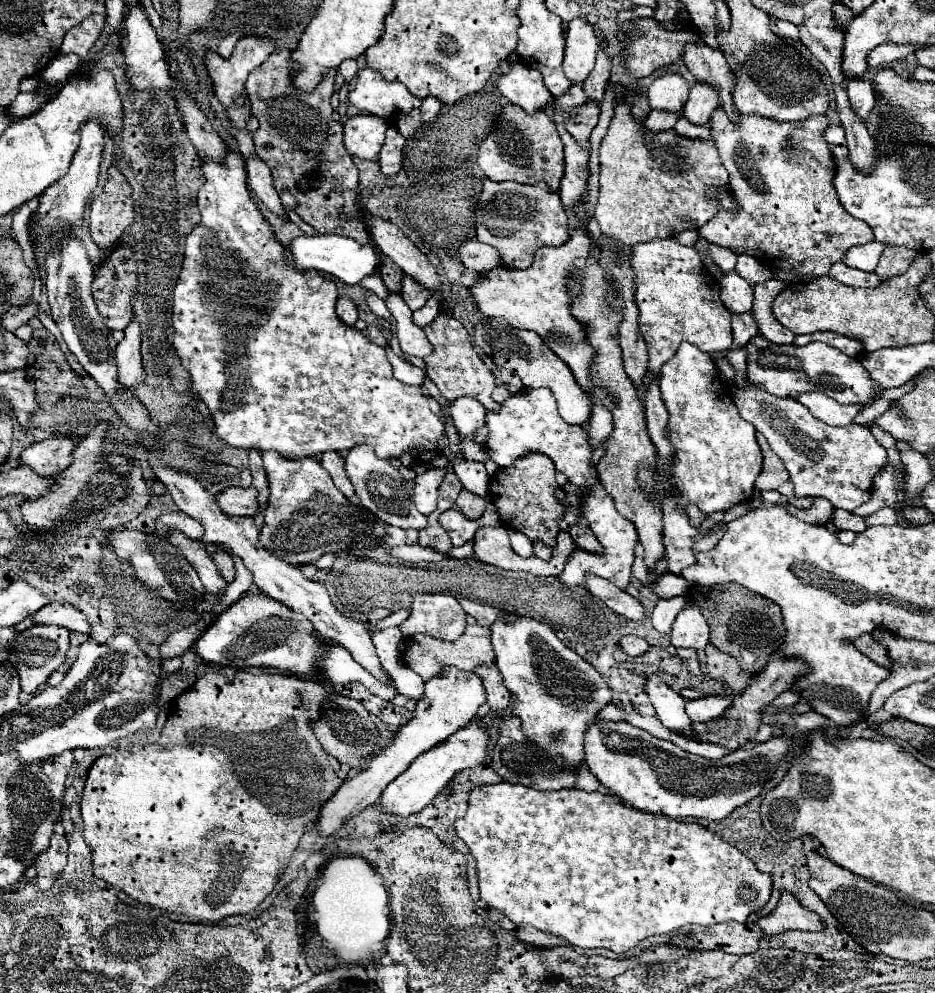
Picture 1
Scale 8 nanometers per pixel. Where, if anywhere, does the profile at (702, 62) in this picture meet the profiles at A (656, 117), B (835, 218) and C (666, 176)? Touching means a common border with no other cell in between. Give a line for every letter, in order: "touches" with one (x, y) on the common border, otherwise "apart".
A: apart
B: touches (728, 113)
C: apart

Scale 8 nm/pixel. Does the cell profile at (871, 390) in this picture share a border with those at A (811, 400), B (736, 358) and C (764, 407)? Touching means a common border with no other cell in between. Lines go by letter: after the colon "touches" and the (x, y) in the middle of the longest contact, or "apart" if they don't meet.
A: touches (830, 397)
B: touches (746, 364)
C: touches (768, 390)

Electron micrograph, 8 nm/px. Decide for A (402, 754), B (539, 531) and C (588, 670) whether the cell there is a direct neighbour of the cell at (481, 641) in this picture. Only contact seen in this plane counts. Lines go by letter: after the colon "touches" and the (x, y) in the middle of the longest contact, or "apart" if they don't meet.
A: touches (452, 666)
B: apart
C: touches (491, 644)

